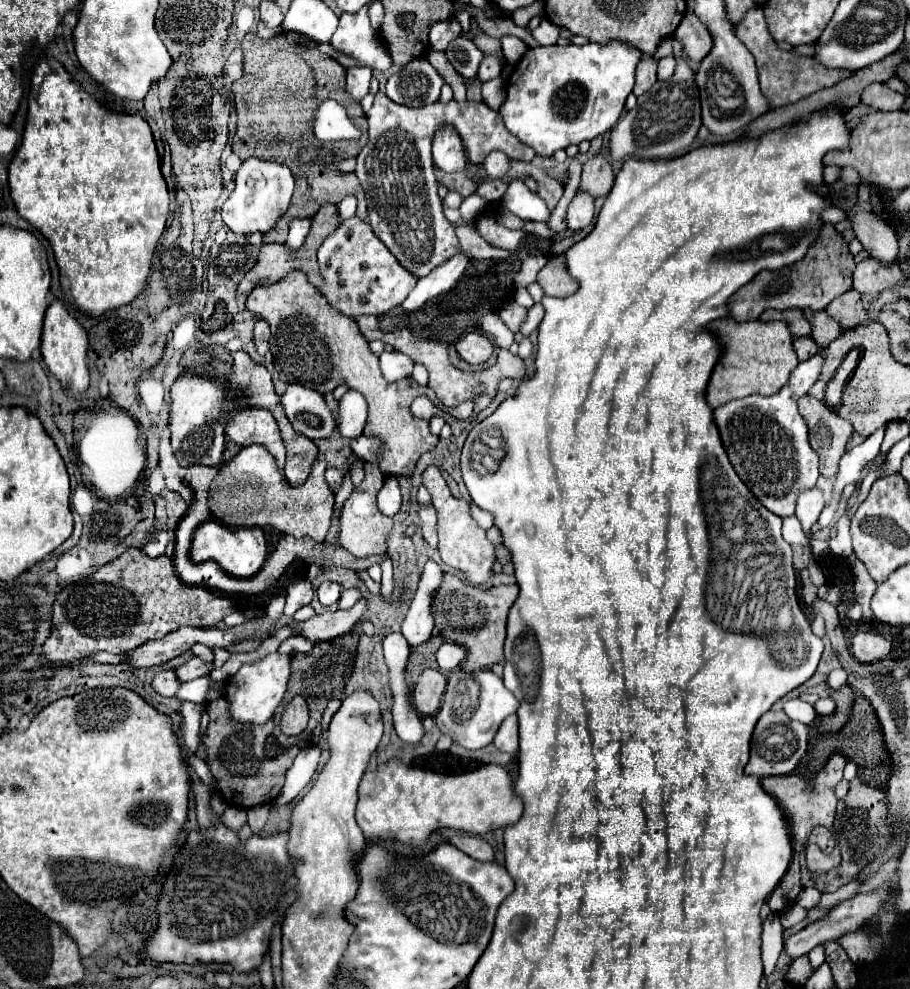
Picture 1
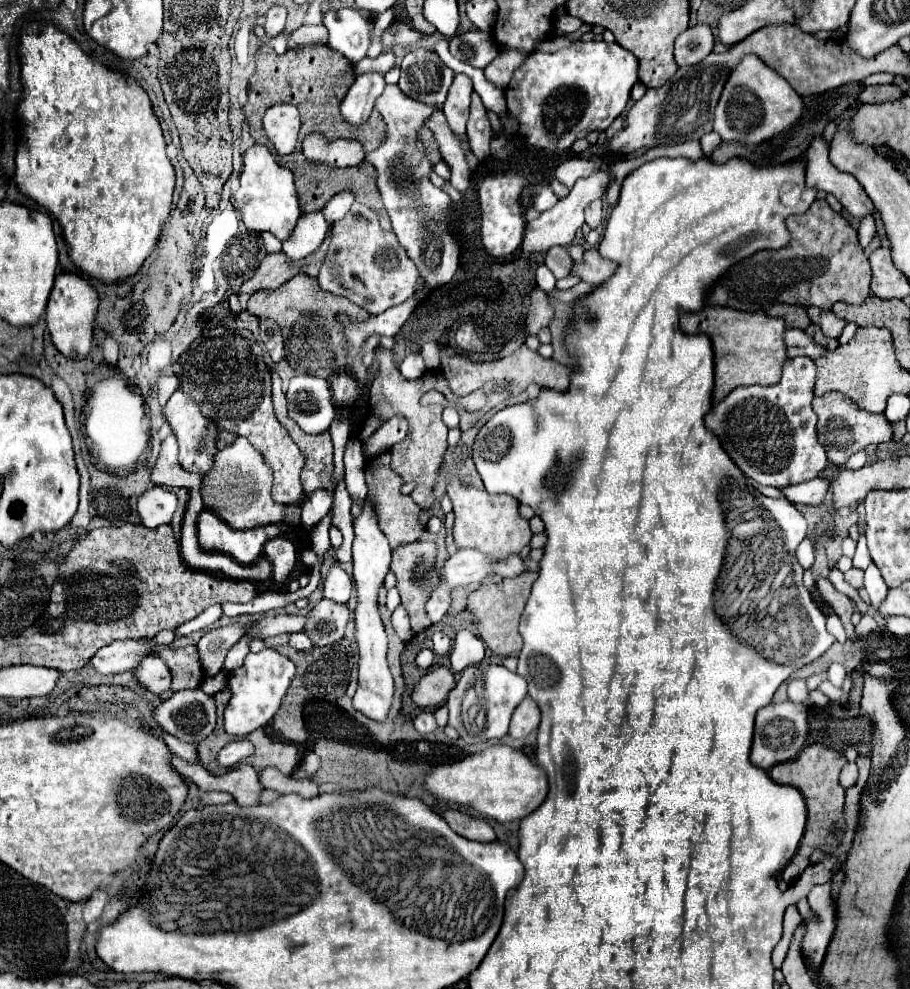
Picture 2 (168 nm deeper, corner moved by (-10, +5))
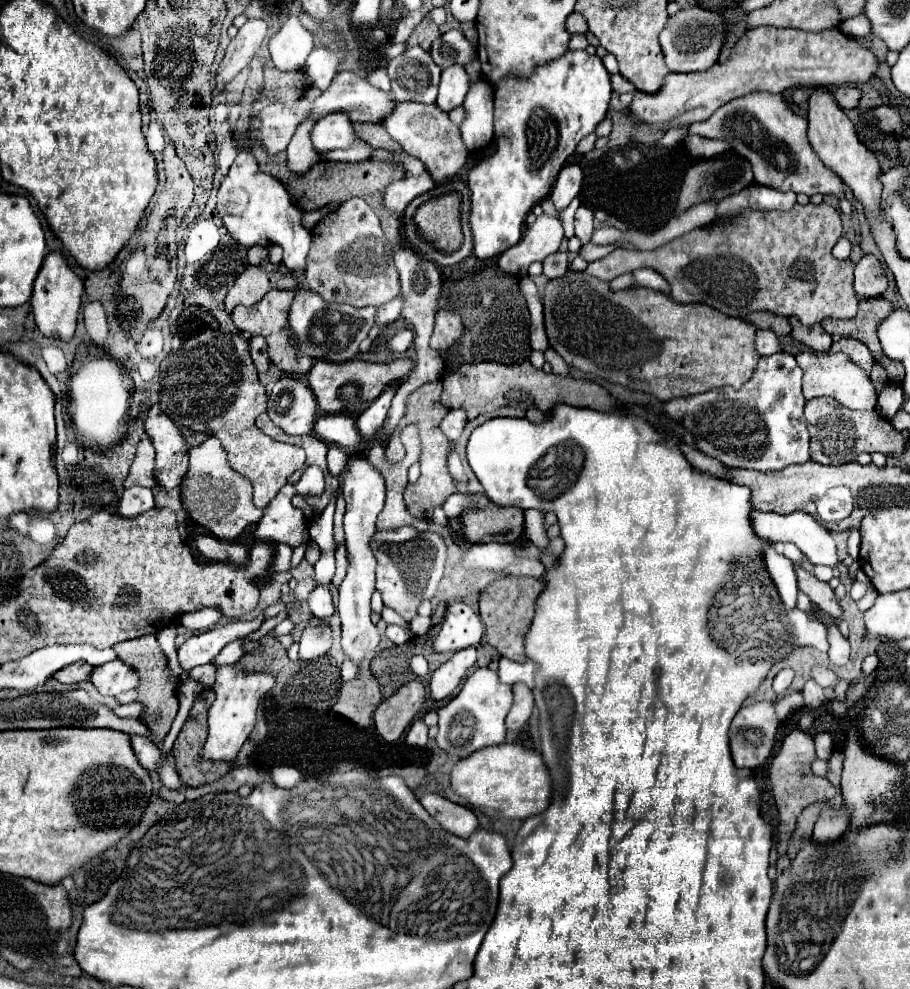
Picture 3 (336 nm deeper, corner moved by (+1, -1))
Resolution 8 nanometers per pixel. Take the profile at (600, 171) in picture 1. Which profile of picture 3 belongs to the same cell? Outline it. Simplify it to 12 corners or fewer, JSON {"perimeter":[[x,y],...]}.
{"perimeter":[[542,214],[520,244],[500,254],[504,272],[524,276],[532,262],[558,252],[564,230]]}

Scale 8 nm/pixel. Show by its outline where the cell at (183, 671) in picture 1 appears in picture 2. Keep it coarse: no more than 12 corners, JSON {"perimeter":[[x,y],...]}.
{"perimeter":[[197,646],[155,650],[173,674],[171,690],[199,688]]}

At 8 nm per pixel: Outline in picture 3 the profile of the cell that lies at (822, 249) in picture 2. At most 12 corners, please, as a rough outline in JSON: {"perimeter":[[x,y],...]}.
{"perimeter":[[826,202],[744,210],[656,250],[602,280],[654,268],[676,302],[804,326],[856,316]]}

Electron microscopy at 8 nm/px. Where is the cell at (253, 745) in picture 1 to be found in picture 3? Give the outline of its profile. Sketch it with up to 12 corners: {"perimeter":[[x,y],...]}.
{"perimeter":[[210,688],[196,696],[172,756],[186,786],[202,786],[230,770],[200,760],[208,732]]}

